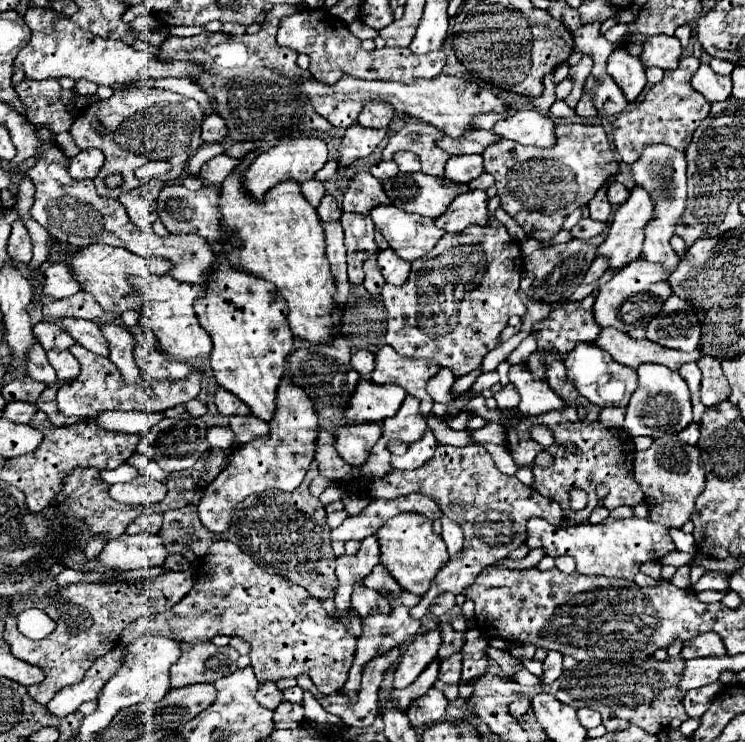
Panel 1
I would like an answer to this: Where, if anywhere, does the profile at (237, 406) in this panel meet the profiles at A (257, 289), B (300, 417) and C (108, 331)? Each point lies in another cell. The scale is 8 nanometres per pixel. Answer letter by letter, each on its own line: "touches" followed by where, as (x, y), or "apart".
A: touches (237, 396)
B: apart
C: apart

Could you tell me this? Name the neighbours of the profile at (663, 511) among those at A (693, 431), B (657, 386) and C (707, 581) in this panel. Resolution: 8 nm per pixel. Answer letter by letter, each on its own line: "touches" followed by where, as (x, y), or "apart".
A: touches (684, 442)
B: touches (664, 436)
C: apart

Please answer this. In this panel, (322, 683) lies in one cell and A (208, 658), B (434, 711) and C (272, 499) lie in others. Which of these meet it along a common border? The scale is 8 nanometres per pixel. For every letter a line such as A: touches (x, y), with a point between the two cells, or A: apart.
A: touches (195, 642)
B: apart
C: touches (267, 571)

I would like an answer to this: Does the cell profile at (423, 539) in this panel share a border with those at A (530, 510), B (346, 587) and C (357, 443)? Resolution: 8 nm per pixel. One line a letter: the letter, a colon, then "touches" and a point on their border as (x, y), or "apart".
A: touches (434, 576)
B: touches (378, 547)
C: apart

